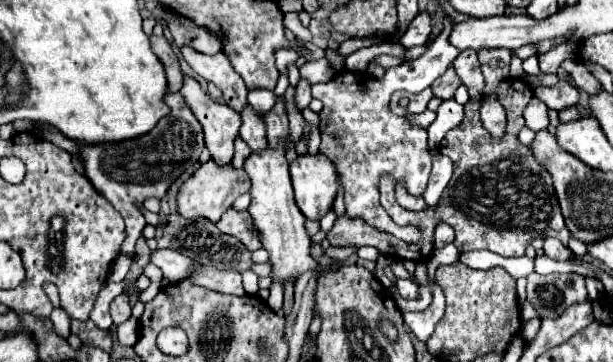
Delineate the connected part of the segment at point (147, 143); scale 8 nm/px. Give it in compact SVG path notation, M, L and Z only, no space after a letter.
M168 92L164 96L164 102L170 108L170 114L166 114L150 132L122 140L122 142L102 142L102 144L76 144L80 150L80 158L84 162L86 178L92 182L96 192L100 192L124 218L126 222L126 240L122 244L124 254L134 252L136 240L142 236L142 230L146 226L146 218L142 214L142 206L146 198L162 198L172 182L190 168L204 148L204 136L200 122L192 116L192 112L186 108L184 98L176 92Z

